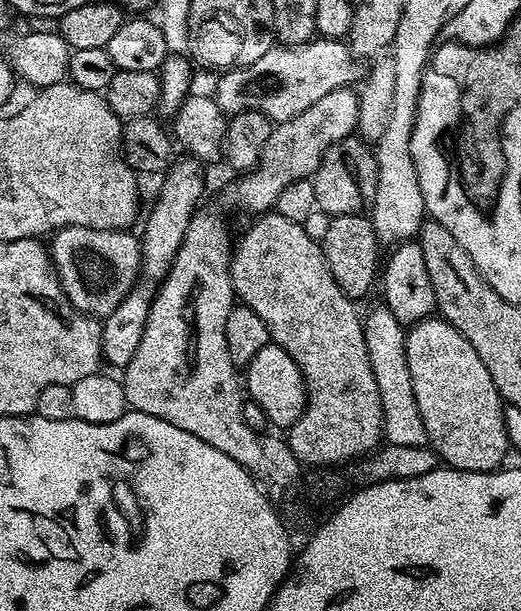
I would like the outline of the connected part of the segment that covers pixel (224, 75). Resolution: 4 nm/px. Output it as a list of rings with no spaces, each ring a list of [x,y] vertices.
[[[321,37],[320,39],[310,39],[304,45],[296,47],[274,47],[263,55],[263,59],[255,59],[253,65],[239,67],[238,69],[226,69],[220,74],[217,81],[217,93],[215,100],[218,107],[227,115],[235,113],[248,113],[256,110],[264,117],[269,118],[270,122],[280,123],[287,119],[295,119],[311,103],[319,103],[323,95],[327,95],[336,89],[356,86],[362,82],[367,72],[366,66],[358,58],[354,57],[349,51],[349,46],[344,40],[332,37]]]

